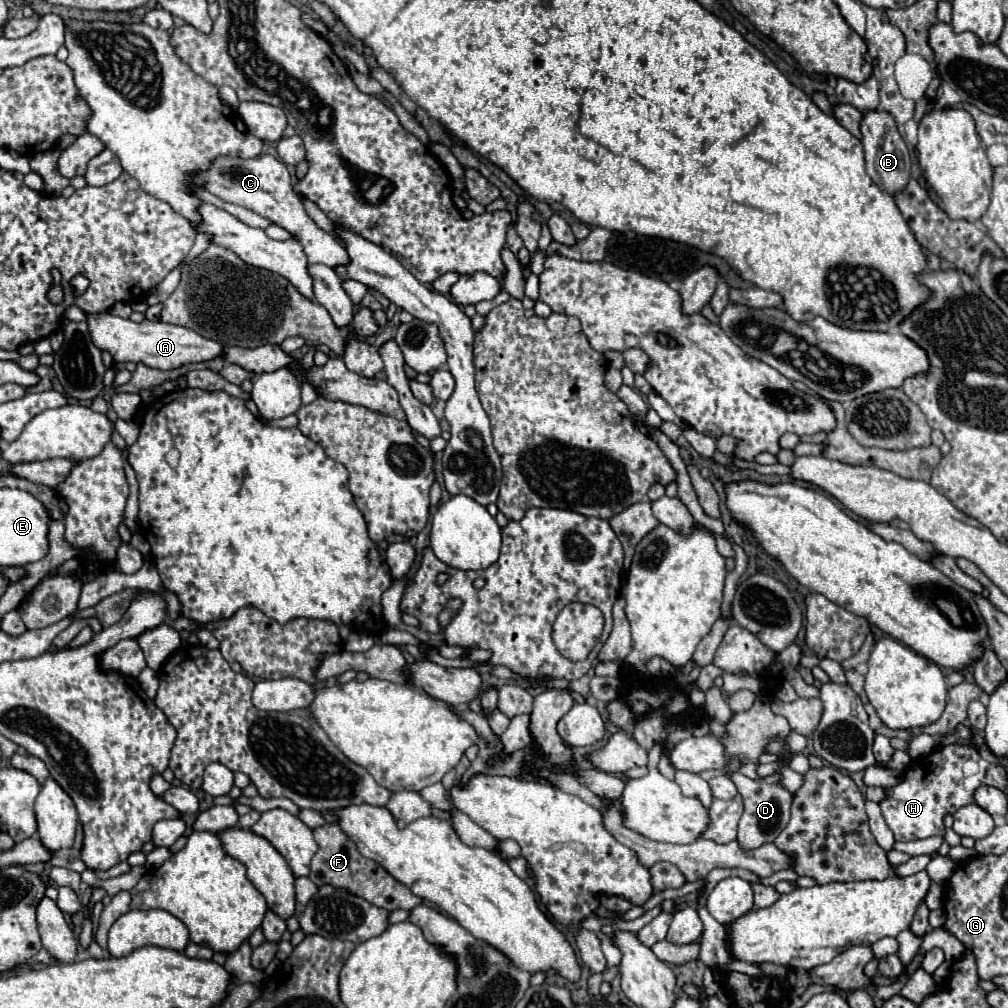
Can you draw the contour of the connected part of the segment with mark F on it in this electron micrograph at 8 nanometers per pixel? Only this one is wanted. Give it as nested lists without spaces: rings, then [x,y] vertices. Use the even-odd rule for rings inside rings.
[[[325,823],[317,829],[313,829],[313,835],[315,835],[315,841],[319,843],[319,851],[315,853],[313,861],[311,861],[311,873],[309,873],[309,879],[315,883],[315,885],[335,885],[335,887],[343,887],[363,899],[367,899],[371,905],[375,907],[383,907],[387,911],[395,911],[395,909],[407,909],[411,911],[413,907],[421,905],[423,901],[413,895],[403,883],[399,883],[395,877],[391,877],[383,867],[379,867],[375,861],[371,859],[365,859],[353,841],[349,841],[345,837],[345,833],[339,829],[339,825],[331,825],[331,823]]]

